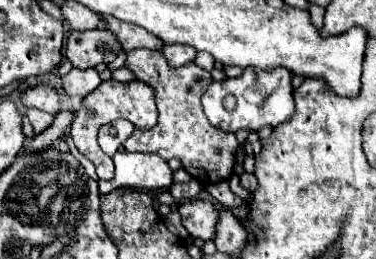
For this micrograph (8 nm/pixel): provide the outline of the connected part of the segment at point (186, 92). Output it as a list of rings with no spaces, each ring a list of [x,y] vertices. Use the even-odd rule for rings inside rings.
[[[131,50],[127,54],[127,66],[133,68],[139,80],[151,82],[157,94],[159,122],[153,130],[135,130],[129,140],[121,144],[121,152],[157,152],[161,158],[171,160],[179,158],[183,168],[203,184],[215,184],[227,180],[235,166],[235,148],[239,146],[235,134],[217,130],[209,124],[201,108],[201,94],[207,90],[209,82],[213,82],[207,70],[201,70],[193,62],[173,68],[165,62],[165,58],[155,50]],[[219,172],[219,174],[205,174]]]

